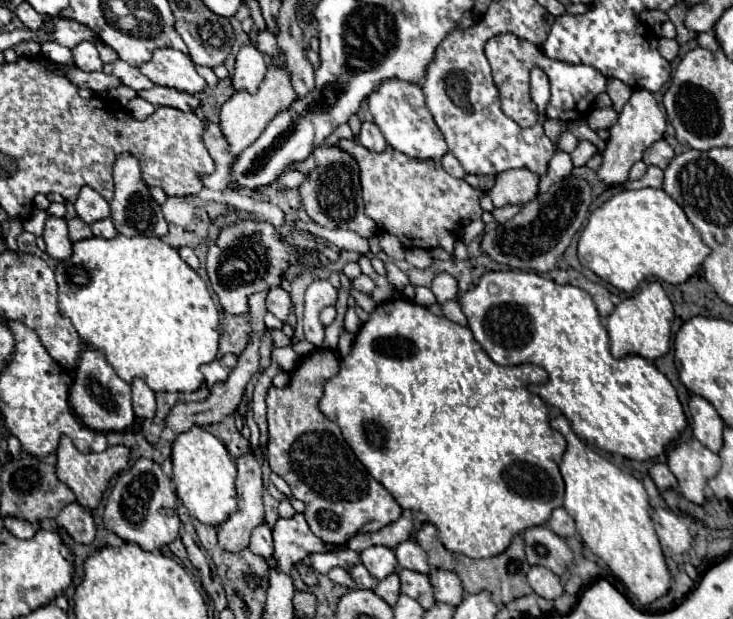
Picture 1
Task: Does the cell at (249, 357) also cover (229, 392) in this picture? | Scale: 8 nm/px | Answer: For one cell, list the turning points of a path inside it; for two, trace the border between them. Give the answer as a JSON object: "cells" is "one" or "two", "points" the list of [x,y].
{"cells":"one","points":[[242,360]]}

